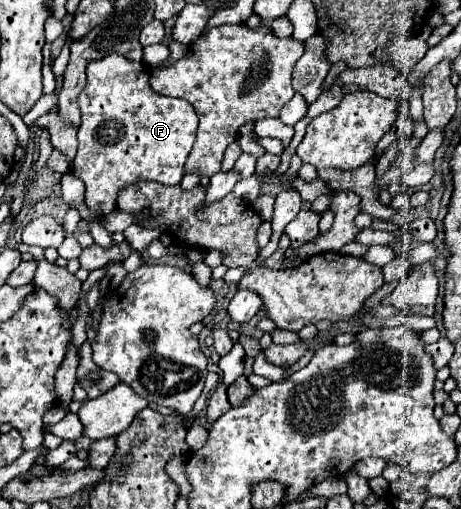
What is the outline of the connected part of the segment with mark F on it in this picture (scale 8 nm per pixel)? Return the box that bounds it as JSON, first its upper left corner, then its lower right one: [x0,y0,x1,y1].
[70,53,198,217]

